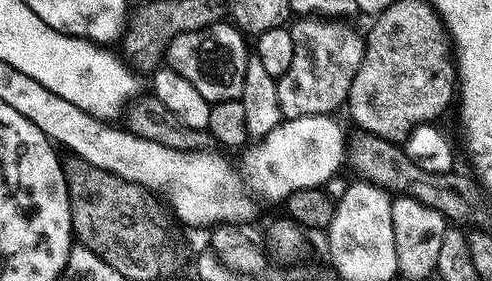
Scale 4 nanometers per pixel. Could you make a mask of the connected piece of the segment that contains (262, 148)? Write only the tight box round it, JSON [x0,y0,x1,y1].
[242,114,346,202]

